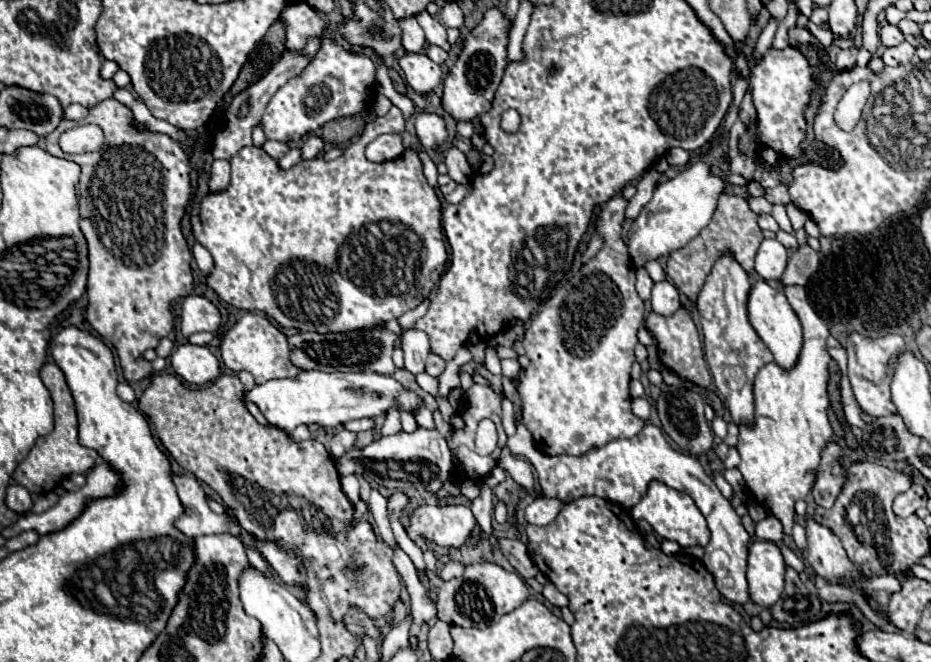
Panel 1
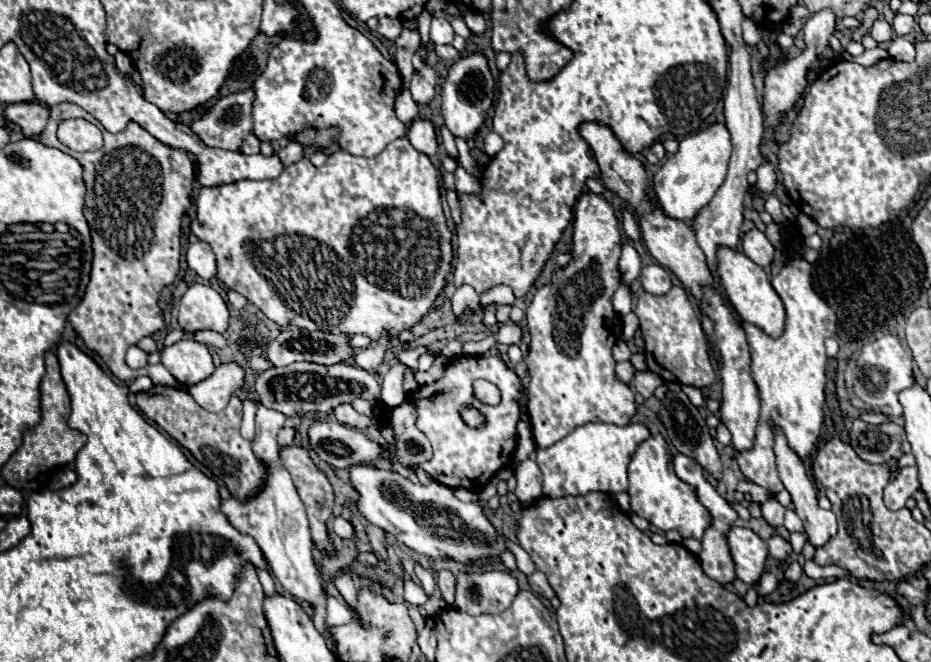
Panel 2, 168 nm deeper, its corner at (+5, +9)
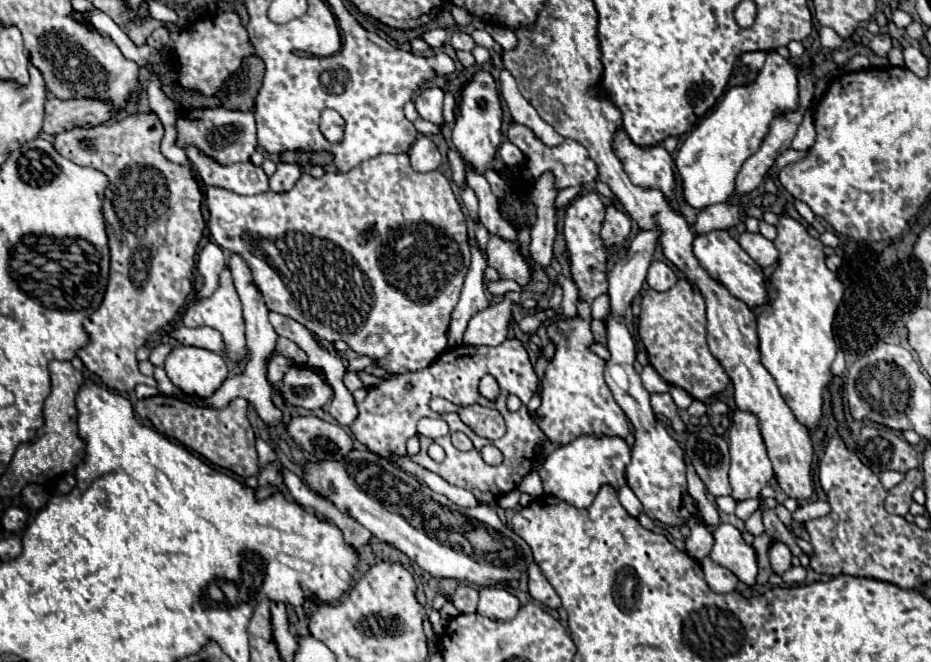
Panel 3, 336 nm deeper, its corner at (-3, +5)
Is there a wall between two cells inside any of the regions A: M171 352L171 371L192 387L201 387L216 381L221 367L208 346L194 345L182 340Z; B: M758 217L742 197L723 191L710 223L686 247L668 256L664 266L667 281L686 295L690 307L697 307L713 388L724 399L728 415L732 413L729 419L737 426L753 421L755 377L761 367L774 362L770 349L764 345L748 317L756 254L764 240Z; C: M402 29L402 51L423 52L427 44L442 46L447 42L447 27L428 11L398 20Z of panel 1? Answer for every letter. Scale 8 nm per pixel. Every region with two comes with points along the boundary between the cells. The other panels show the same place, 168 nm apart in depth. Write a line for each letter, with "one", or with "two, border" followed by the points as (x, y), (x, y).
A: one
B: two, border (752, 277), (730, 255), (722, 256), (705, 279), (697, 295), (697, 306)
C: two, border (416, 16), (415, 18), (423, 31), (427, 43)

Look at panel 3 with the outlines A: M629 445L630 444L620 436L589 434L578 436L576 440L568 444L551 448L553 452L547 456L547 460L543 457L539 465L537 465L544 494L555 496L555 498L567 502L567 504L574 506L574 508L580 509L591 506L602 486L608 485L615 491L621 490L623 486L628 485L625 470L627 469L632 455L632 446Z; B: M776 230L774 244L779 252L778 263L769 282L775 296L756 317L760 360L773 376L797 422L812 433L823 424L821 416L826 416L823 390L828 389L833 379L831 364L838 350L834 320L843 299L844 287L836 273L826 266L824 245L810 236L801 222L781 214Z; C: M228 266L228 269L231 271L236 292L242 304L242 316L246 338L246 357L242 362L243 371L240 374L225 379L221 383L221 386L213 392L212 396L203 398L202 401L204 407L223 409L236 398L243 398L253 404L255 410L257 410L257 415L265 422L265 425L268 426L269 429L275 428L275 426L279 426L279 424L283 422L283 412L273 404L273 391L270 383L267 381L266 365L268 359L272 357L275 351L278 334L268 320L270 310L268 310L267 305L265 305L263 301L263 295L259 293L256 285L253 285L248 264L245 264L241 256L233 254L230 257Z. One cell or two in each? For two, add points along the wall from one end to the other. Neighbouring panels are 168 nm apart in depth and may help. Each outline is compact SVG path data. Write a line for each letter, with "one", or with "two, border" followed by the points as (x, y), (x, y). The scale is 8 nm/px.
A: one
B: one
C: one

